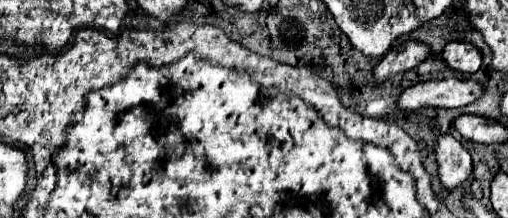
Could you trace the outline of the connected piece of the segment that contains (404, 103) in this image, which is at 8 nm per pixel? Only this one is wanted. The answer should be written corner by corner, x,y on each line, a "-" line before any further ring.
457,77
443,81
427,81
407,87
397,99
401,111
419,111
419,109
453,109
473,103
483,93
483,87
471,79
461,81

